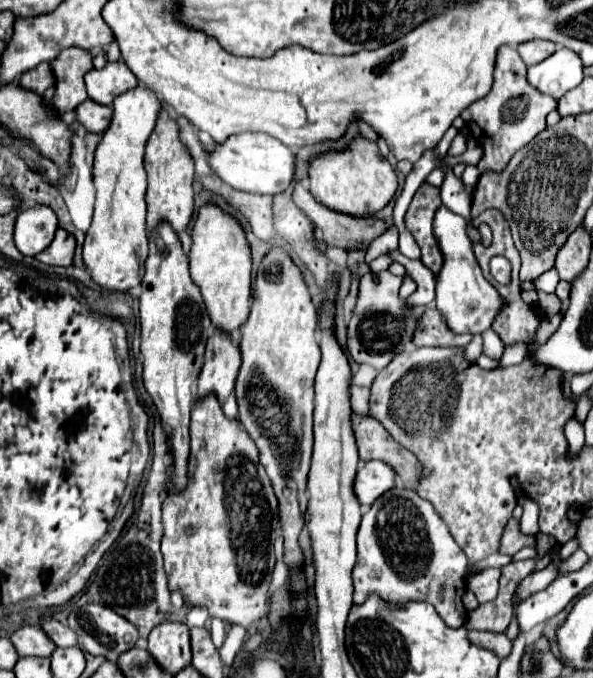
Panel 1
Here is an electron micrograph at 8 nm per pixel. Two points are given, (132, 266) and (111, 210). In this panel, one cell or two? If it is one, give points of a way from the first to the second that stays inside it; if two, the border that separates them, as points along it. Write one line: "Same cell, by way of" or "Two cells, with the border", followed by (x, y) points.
Same cell, by way of (123, 237)

